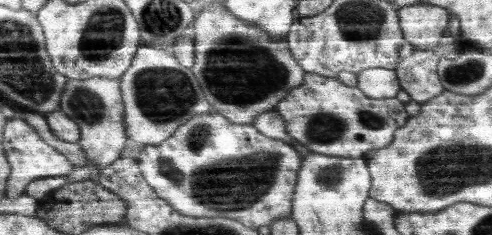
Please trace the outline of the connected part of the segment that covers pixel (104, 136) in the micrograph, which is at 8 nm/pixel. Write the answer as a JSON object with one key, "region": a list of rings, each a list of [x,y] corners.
{"region":[[[101,76],[89,80],[72,79],[62,98],[62,110],[80,125],[83,137],[81,137],[79,143],[83,146],[83,150],[87,152],[87,158],[93,162],[93,165],[75,165],[75,171],[71,171],[69,175],[50,176],[34,180],[27,187],[26,194],[32,196],[38,202],[47,196],[57,196],[64,193],[64,189],[75,182],[96,178],[100,172],[121,159],[125,148],[132,142],[125,123],[127,114],[123,77],[119,80],[101,78]]]}

